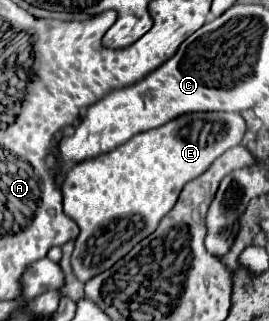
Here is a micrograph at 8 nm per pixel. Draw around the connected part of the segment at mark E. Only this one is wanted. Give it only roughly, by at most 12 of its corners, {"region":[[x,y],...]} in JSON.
{"region":[[190,112],[76,164],[80,282],[156,230],[238,146],[240,114]]}

